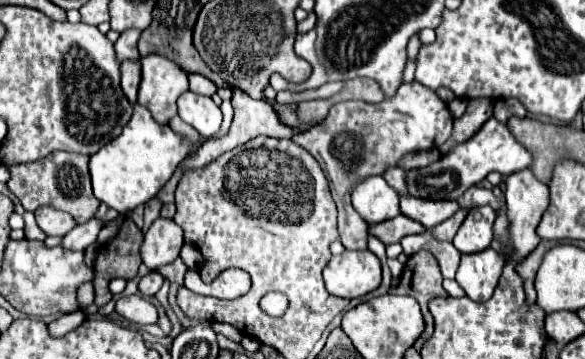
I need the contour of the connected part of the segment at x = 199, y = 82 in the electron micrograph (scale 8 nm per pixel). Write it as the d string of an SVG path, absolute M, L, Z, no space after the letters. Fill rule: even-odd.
M189 74L189 90L201 96L213 96L217 92L217 86L201 74Z

